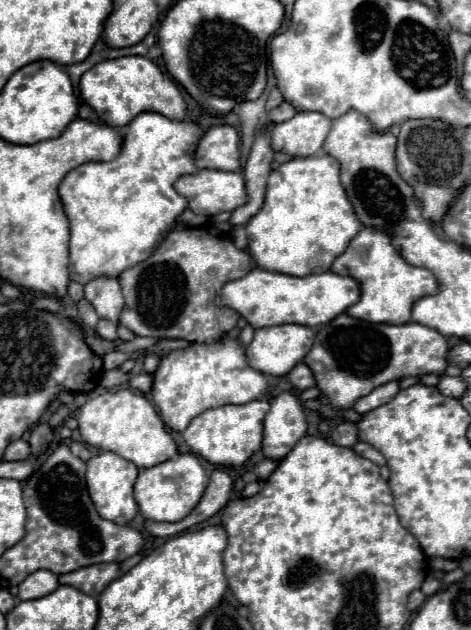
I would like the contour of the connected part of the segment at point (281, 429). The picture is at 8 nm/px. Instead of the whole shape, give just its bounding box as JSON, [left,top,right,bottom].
[262,392,306,460]

